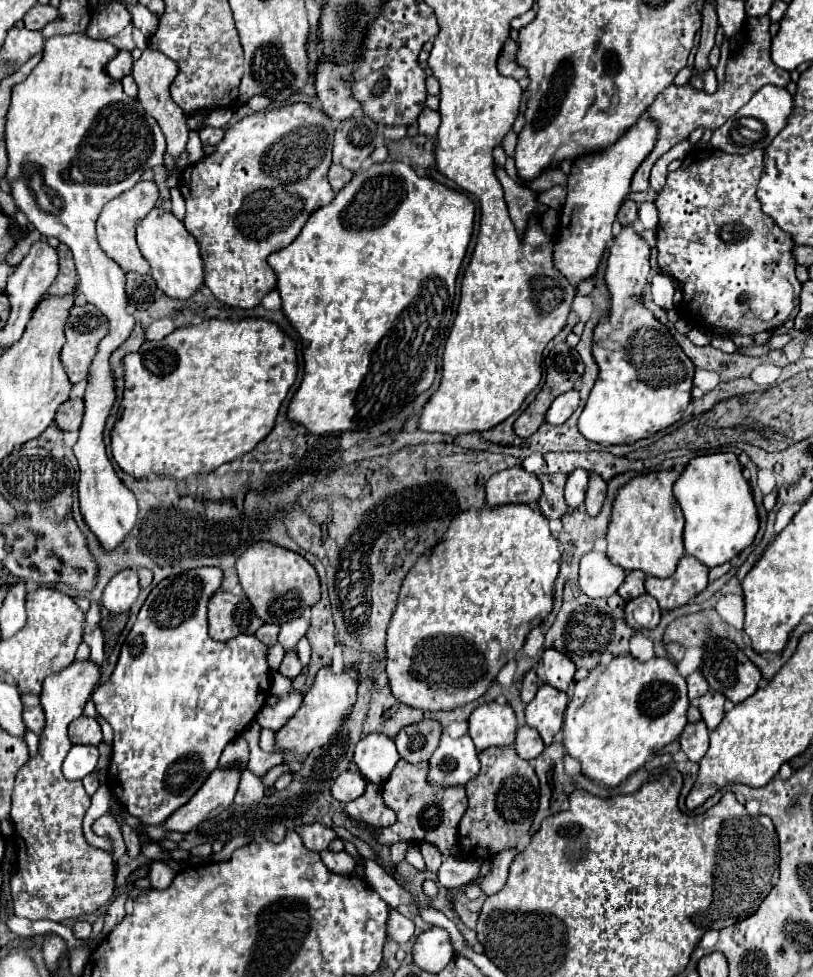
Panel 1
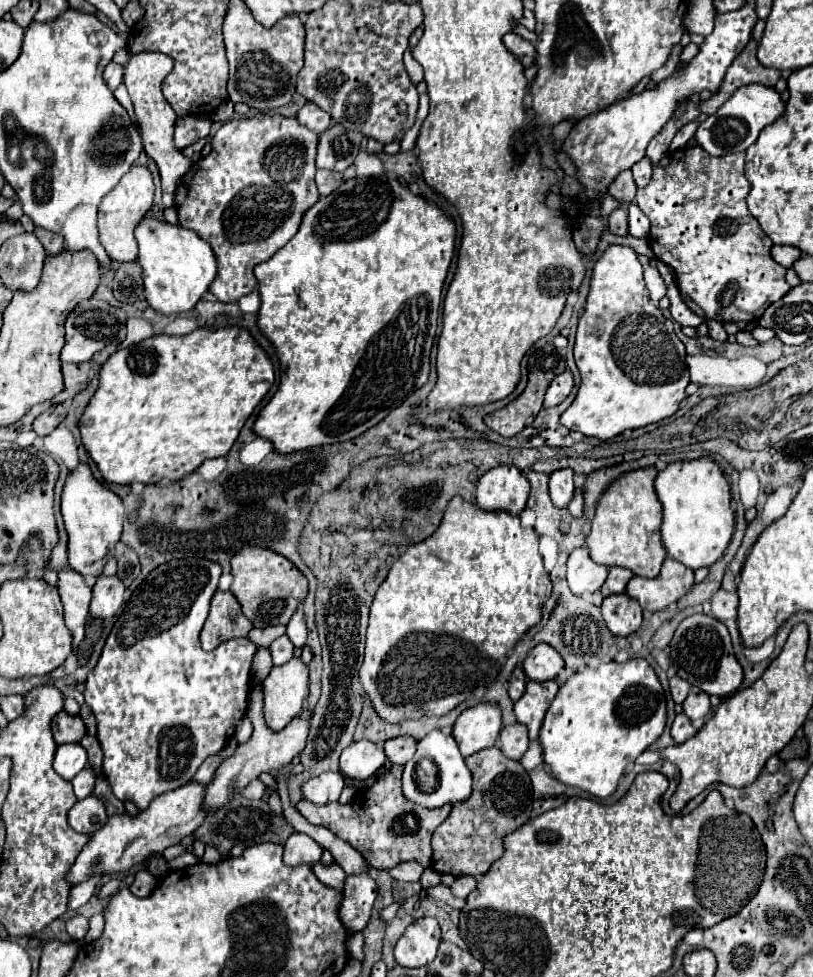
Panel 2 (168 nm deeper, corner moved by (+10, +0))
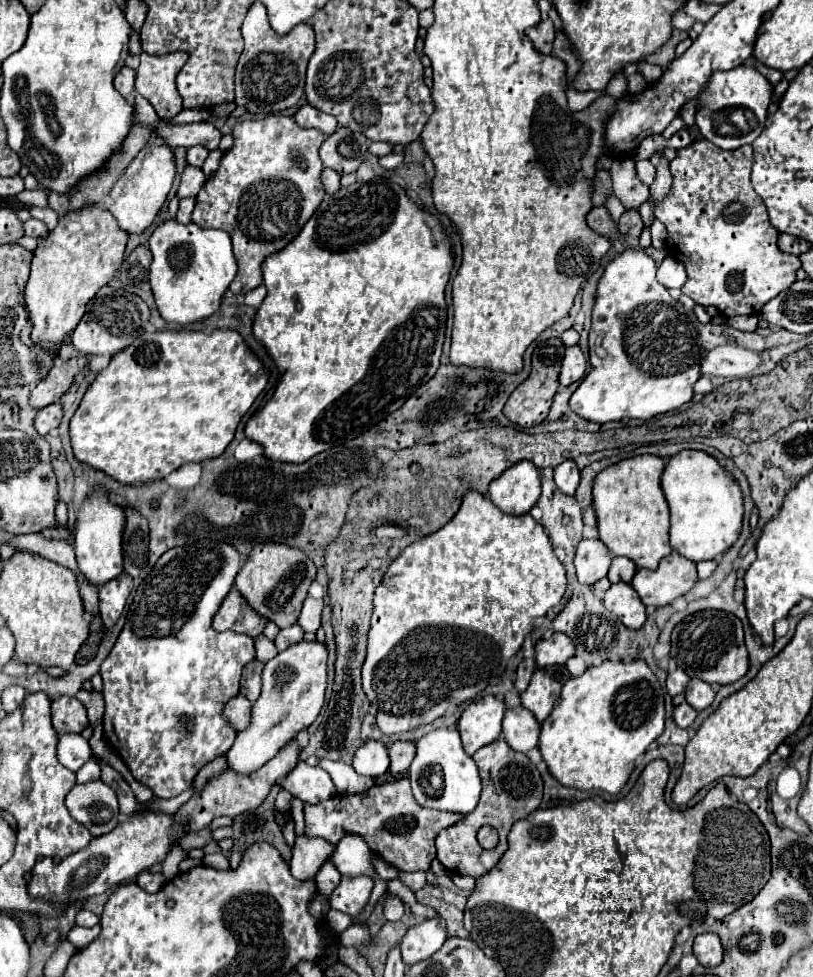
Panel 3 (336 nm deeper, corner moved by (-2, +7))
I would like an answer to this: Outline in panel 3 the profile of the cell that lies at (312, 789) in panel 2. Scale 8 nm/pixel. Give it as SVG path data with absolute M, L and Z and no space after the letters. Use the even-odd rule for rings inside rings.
M298 761L280 785L304 803L320 803L336 795L330 775L320 767L306 765L304 761Z

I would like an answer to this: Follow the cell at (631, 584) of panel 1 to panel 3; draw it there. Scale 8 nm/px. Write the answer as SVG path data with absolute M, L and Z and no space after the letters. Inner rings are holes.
M614 557L610 571L608 571L608 579L610 583L630 583L630 579L636 575L636 567L634 563L630 563L630 559L626 557Z

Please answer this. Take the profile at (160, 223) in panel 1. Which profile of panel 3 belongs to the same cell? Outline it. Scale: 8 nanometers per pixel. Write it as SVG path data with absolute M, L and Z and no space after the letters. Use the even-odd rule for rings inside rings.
M168 219L154 229L148 245L154 255L150 285L160 315L180 325L210 317L220 307L220 299L238 271L226 231L204 229L196 223L182 225L176 219Z

